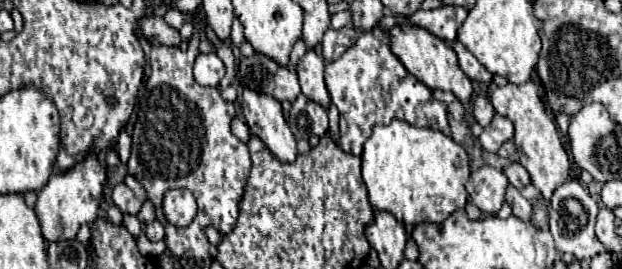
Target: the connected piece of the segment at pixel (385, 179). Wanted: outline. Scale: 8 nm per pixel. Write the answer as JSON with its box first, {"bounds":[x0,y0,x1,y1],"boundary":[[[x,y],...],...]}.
{"bounds":[362,119,468,225],"boundary":[[[394,119],[390,125],[374,125],[370,139],[362,151],[362,179],[368,189],[370,203],[376,211],[392,213],[404,225],[420,225],[426,221],[442,223],[456,209],[464,209],[468,193],[464,183],[468,181],[468,155],[450,137],[434,129],[420,129],[406,121]]]}

